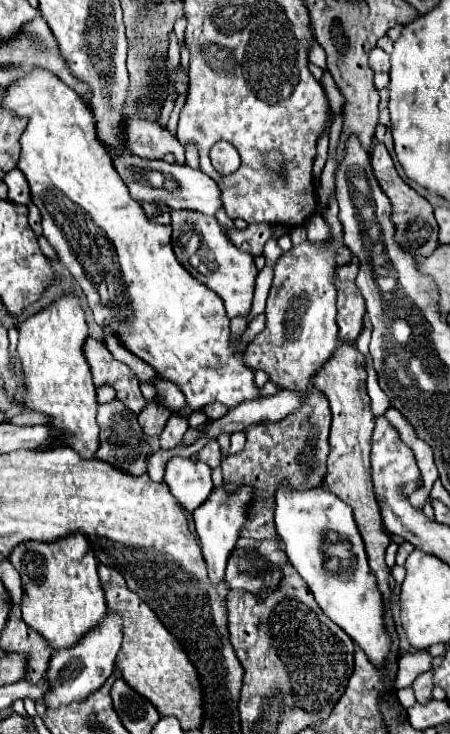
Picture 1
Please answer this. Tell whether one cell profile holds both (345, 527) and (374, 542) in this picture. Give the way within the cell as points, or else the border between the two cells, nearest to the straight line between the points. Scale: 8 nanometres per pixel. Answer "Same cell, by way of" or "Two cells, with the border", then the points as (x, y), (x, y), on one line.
Two cells, with the border (330, 491), (341, 498), (345, 504), (348, 504), (348, 507), (352, 508), (353, 518), (357, 523), (365, 545), (369, 566), (375, 573), (378, 582)

